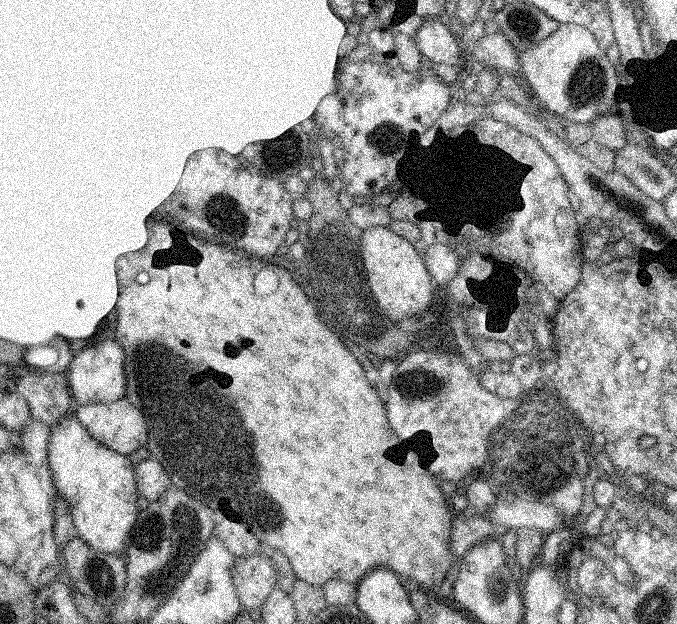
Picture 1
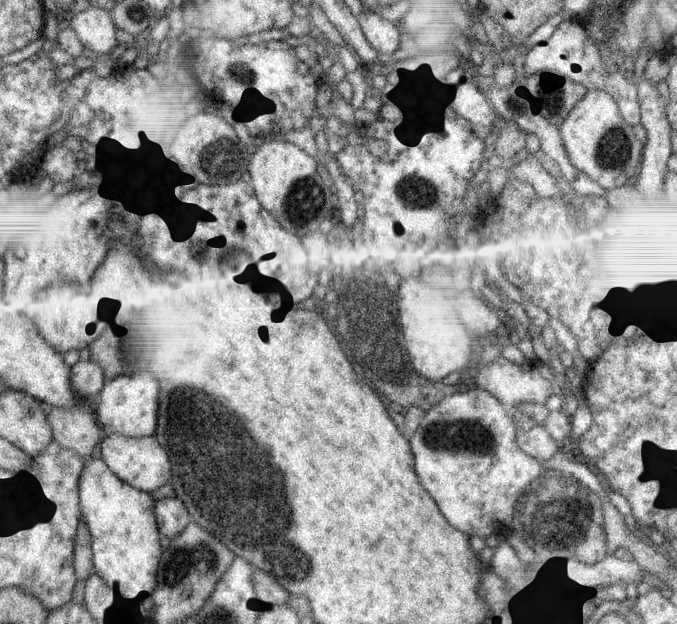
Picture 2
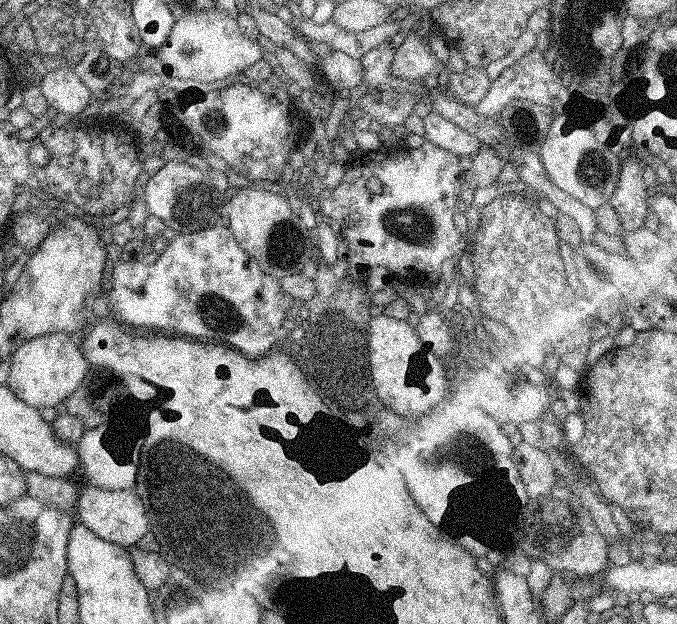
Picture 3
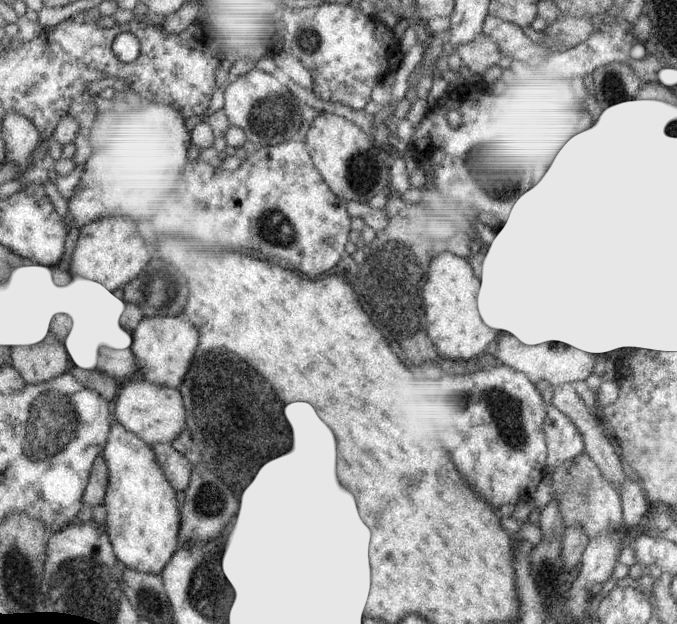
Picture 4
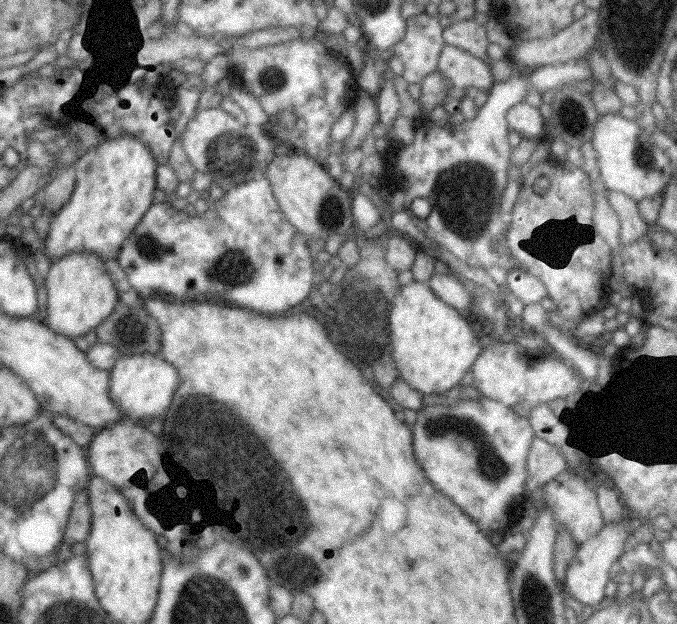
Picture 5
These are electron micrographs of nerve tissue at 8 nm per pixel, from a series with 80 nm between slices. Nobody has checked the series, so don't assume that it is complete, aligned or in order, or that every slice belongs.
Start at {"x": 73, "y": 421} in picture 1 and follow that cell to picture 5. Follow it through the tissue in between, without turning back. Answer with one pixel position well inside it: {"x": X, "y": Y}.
{"x": 124, "y": 559}

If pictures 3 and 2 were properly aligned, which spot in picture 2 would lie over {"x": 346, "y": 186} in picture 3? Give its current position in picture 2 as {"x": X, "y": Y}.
{"x": 372, "y": 150}

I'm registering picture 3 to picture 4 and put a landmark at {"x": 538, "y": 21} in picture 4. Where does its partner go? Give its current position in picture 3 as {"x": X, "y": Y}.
{"x": 446, "y": 75}

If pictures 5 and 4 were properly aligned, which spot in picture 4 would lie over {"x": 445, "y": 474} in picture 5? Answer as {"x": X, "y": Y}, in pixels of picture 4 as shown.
{"x": 469, "y": 446}

